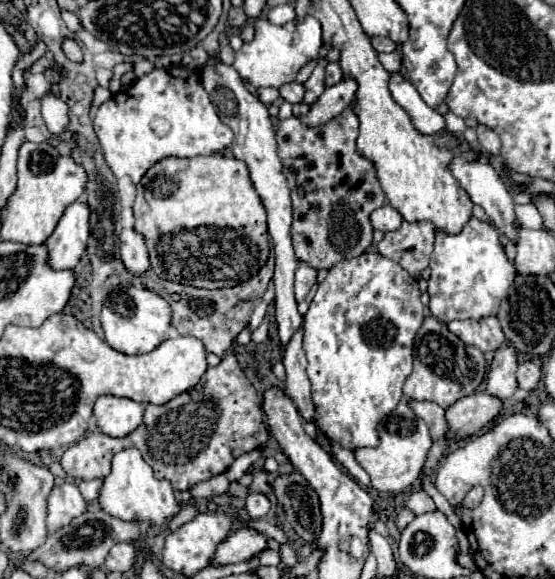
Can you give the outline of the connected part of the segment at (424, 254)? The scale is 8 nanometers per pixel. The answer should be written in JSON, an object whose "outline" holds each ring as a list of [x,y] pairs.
{"outline":[[[404,221],[398,231],[384,233],[384,239],[378,243],[378,253],[388,257],[390,261],[398,263],[402,269],[406,269],[412,279],[420,279],[422,269],[426,269],[430,263],[434,239],[436,239],[436,231],[434,231],[432,223],[406,223]]]}

